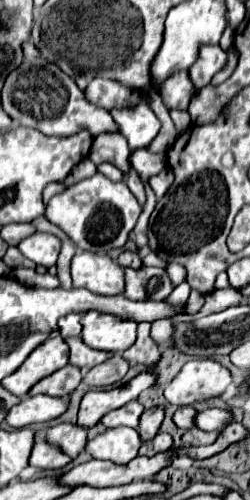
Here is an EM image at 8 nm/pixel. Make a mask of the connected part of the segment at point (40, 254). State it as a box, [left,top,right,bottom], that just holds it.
[18,231,60,267]

